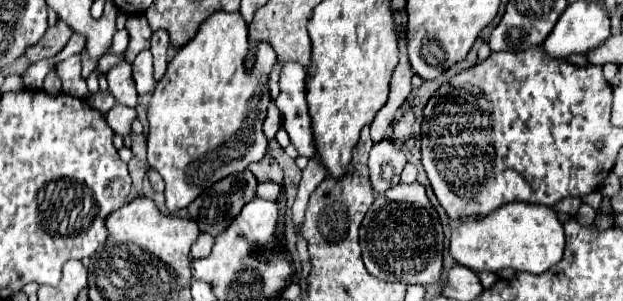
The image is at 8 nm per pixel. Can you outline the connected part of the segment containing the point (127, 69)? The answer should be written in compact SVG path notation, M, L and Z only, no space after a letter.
M126 61L116 63L108 73L108 91L116 97L118 103L124 103L128 107L134 107L138 101L138 93L134 89L134 79L132 79L132 65Z

